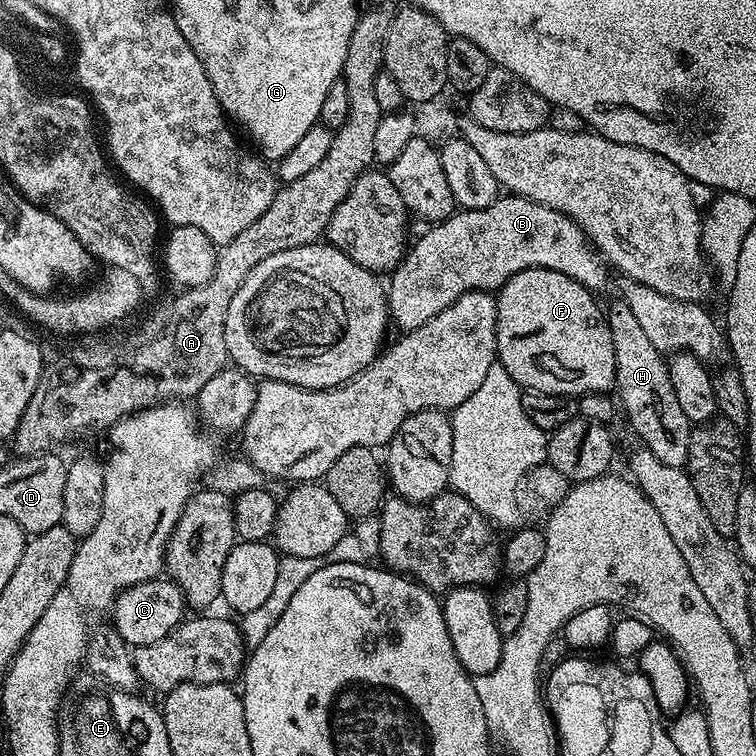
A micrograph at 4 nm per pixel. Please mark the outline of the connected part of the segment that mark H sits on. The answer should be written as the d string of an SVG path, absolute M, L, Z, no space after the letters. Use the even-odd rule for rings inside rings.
M617 302L612 309L607 309L606 319L610 338L614 342L615 391L620 392L619 407L628 415L633 430L640 435L639 443L652 451L658 462L684 468L688 462L693 425L686 418L686 414L682 414L682 406L678 406L674 386L670 386L669 361L665 353L660 352L654 342L650 342L650 337L643 332L638 318L634 318L630 311L629 304Z

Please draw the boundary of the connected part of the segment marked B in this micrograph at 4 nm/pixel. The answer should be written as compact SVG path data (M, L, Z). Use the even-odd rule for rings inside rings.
M504 194L485 209L457 210L444 220L433 223L429 228L432 229L417 244L415 241L407 249L402 263L391 273L392 281L387 281L386 284L391 323L395 327L397 324L401 328L399 331L404 334L425 325L467 292L495 293L507 280L514 278L514 274L522 270L531 268L558 270L558 274L574 278L574 282L586 286L593 294L600 294L608 284L609 265L605 263L576 221L550 206L542 206L525 196Z

